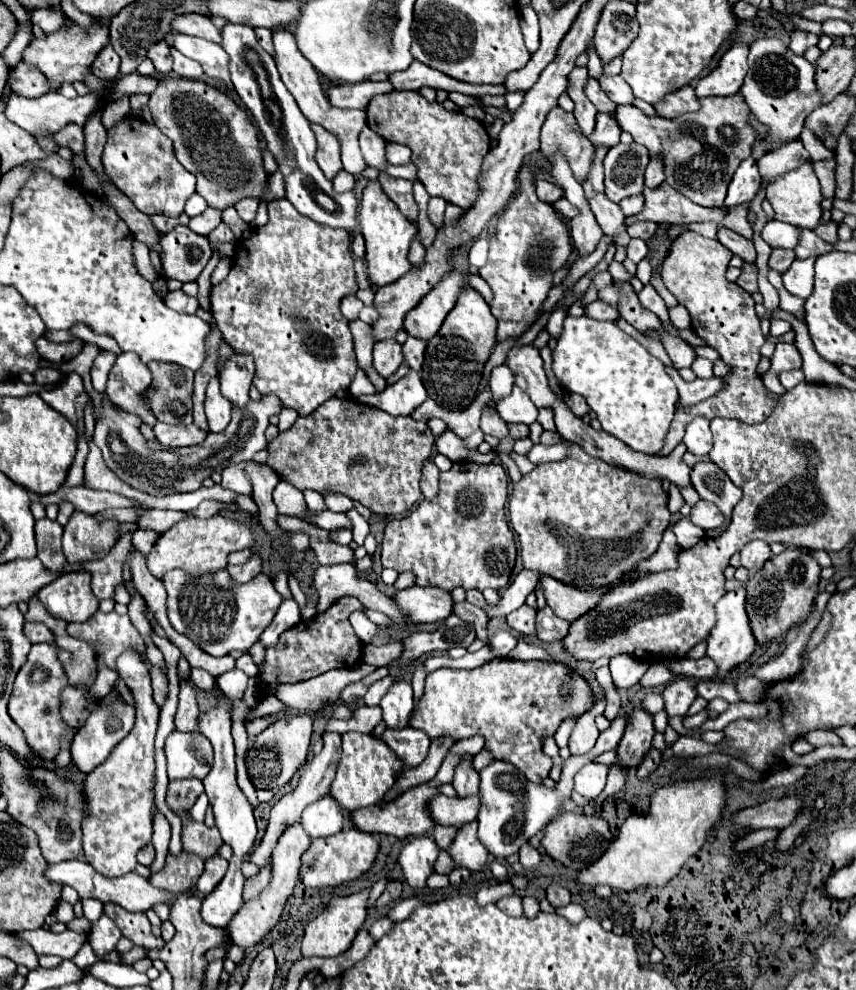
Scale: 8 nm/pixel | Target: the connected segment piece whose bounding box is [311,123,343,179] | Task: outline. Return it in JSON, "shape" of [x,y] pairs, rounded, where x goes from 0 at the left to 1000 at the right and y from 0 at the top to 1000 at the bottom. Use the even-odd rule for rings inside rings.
{"shape":[[[363,124],[363,130],[368,132],[370,138],[370,157],[368,163],[375,169],[375,173],[389,181],[398,171],[398,144],[394,144],[394,138],[384,132],[380,132],[380,128]]]}

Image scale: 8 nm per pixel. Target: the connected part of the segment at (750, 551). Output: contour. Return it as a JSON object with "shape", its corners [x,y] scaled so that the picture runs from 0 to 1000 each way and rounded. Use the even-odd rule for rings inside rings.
{"shape":[[[877,546],[866,555],[866,571],[870,571],[875,577],[884,577],[901,561],[903,559],[894,546]]]}

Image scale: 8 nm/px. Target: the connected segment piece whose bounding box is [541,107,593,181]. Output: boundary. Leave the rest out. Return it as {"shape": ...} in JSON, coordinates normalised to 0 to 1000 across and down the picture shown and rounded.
{"shape":[[[646,108],[639,114],[632,130],[632,155],[644,157],[648,153],[660,153],[676,183],[686,179],[693,163],[693,144],[679,136],[669,114],[660,114],[655,108]]]}

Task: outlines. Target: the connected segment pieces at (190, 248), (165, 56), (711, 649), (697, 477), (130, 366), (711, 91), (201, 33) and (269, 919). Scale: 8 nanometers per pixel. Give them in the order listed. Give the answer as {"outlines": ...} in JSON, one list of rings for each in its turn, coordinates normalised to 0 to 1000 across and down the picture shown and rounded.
{"outlines":[[[[204,229],[202,233],[188,237],[188,266],[195,282],[207,282],[211,286],[230,284],[237,270],[246,260],[246,249],[242,239],[225,235],[221,229]]],[[[186,41],[179,47],[174,47],[172,58],[179,62],[183,74],[188,74],[188,76],[200,74],[200,72],[193,72],[193,70],[200,70],[200,66],[202,66],[202,60],[197,56],[197,45],[193,41]]],[[[868,589],[868,593],[863,593],[859,597],[852,597],[847,603],[842,603],[838,607],[835,615],[838,615],[838,631],[833,633],[833,637],[826,645],[826,662],[840,674],[840,684],[838,686],[845,686],[852,676],[868,670],[880,660],[882,649],[884,649],[882,641],[880,641],[880,635],[877,635],[877,629],[875,629],[875,619],[870,617],[870,589]]],[[[819,466],[807,474],[807,488],[819,504],[838,508],[838,512],[847,520],[847,530],[828,536],[831,542],[840,542],[854,528],[854,518],[861,506],[866,504],[866,494],[854,488],[854,484],[838,472],[833,466]]],[[[141,357],[127,375],[123,397],[134,411],[162,419],[167,427],[181,429],[181,421],[167,403],[167,395],[174,391],[174,387],[176,377],[172,369],[167,369],[165,363],[160,363],[155,357]]],[[[856,41],[854,49],[842,58],[840,66],[828,76],[817,80],[811,89],[813,97],[820,99],[860,95],[875,71],[874,55],[875,45],[870,41]]],[[[232,13],[204,15],[200,21],[200,27],[207,33],[218,33],[218,35],[228,35],[228,37],[237,37],[237,39],[258,43],[258,31],[254,31],[249,27],[246,19],[242,19],[239,15],[232,15]]],[[[345,831],[342,835],[333,837],[333,841],[326,845],[326,852],[319,860],[319,890],[317,890],[317,894],[305,902],[303,908],[296,908],[296,910],[286,912],[284,918],[265,934],[265,940],[272,948],[272,953],[277,953],[279,957],[293,957],[293,955],[303,953],[319,938],[319,934],[328,926],[331,912],[342,902],[342,896],[349,890],[349,876],[352,876],[349,868],[359,860],[361,852],[363,852],[363,845],[356,841],[352,831]]]]}

